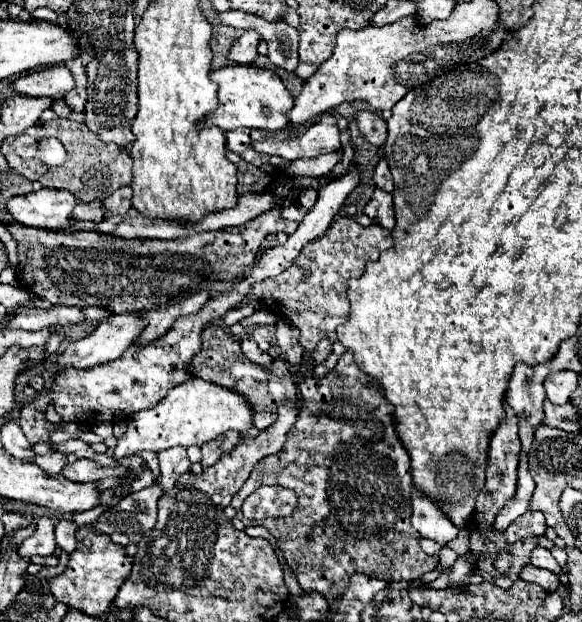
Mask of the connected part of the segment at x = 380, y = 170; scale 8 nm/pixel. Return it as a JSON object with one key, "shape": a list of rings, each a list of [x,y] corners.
{"shape":[[[385,157],[379,159],[379,163],[377,163],[377,167],[375,167],[375,175],[373,175],[373,179],[375,179],[375,185],[377,185],[379,189],[389,191],[389,193],[393,191],[393,179],[391,179],[389,165],[387,165],[387,159],[385,159]]]}

